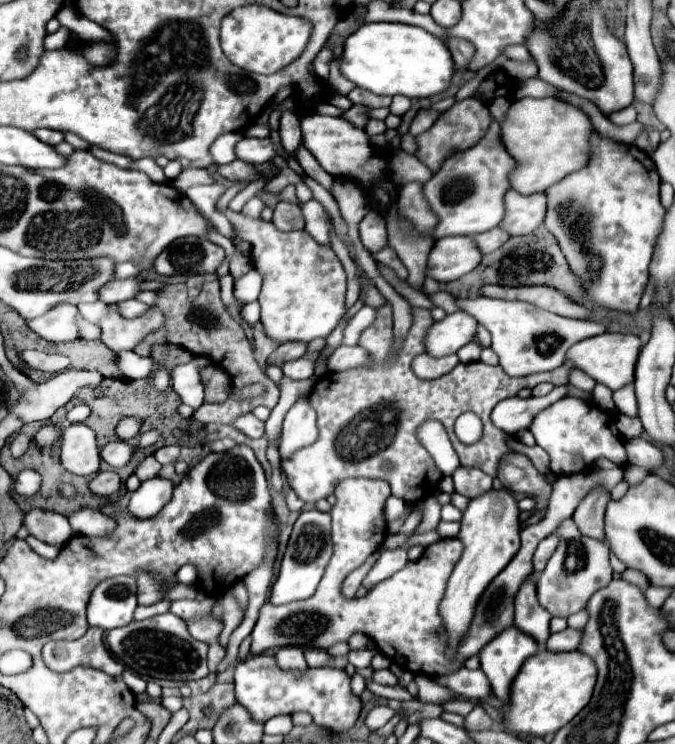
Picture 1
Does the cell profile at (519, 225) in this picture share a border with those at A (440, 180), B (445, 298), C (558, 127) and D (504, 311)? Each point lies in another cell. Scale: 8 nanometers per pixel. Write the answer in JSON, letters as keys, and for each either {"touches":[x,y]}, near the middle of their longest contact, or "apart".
{"A":{"touches":[504,207]},"B":"apart","C":{"touches":[526,194]},"D":"apart"}

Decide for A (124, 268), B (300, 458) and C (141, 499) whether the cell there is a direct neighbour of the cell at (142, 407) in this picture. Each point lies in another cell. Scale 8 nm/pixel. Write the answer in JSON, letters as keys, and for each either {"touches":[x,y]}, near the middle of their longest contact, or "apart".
{"A":"apart","B":"apart","C":"apart"}

